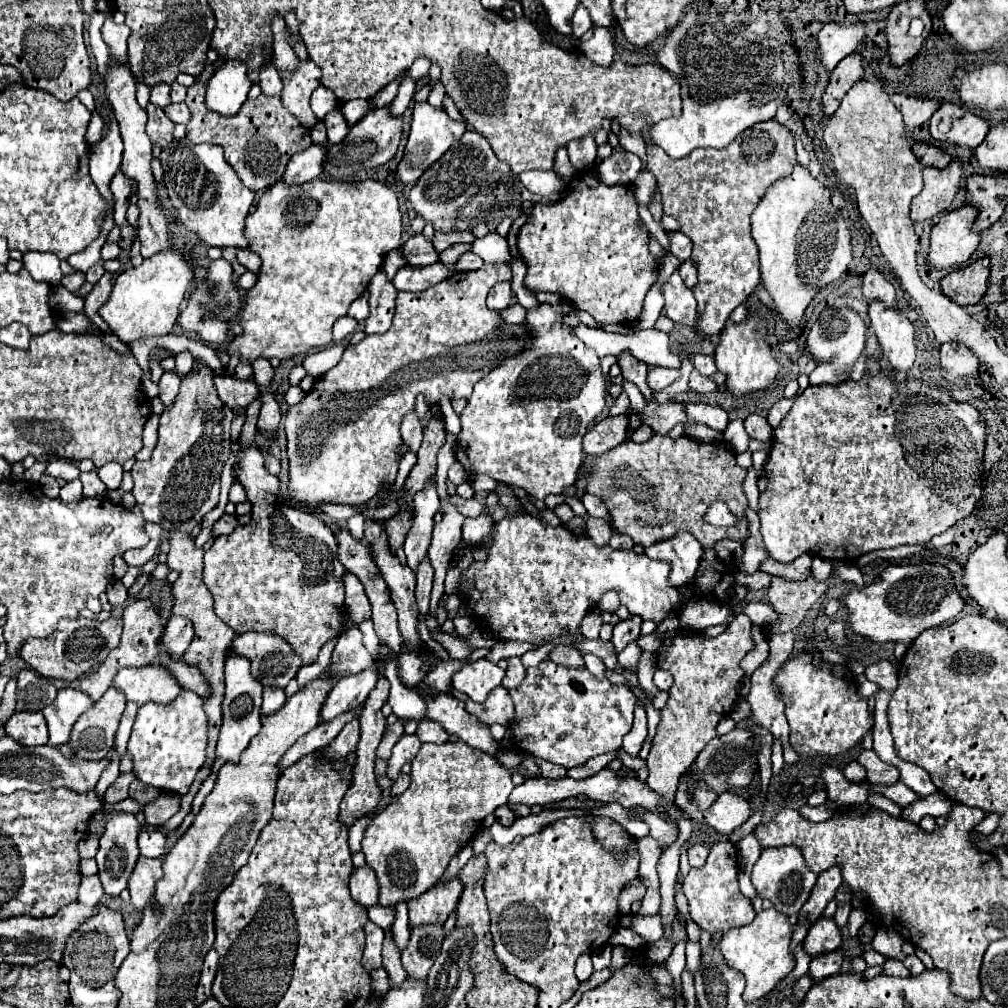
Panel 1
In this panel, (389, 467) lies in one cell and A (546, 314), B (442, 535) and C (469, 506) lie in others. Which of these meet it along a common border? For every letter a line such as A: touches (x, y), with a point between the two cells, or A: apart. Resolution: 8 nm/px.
A: touches (503, 359)
B: apart
C: apart

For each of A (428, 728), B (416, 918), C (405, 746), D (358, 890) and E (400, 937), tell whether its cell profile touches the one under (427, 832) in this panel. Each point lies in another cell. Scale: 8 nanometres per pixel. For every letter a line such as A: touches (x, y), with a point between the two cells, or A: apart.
A: touches (435, 743)
B: touches (421, 894)
C: touches (416, 753)
D: touches (376, 880)
E: touches (400, 901)

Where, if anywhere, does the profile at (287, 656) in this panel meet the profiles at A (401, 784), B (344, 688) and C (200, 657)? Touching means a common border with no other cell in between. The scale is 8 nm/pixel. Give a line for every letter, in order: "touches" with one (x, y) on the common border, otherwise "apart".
A: apart
B: apart
C: touches (231, 642)

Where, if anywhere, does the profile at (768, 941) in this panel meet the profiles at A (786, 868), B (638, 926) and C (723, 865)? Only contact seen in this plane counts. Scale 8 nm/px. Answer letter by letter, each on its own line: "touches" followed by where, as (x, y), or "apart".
A: touches (780, 911)
B: apart
C: touches (741, 925)

